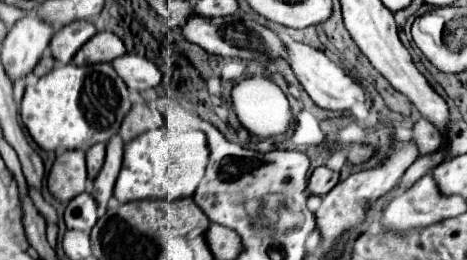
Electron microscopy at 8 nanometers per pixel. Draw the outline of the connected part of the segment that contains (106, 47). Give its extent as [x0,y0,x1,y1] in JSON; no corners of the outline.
[74,33,126,65]

